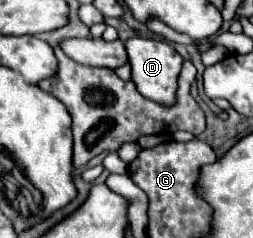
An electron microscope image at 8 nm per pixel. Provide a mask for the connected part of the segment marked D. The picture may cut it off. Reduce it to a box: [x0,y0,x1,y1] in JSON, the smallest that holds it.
[124,37,182,105]

